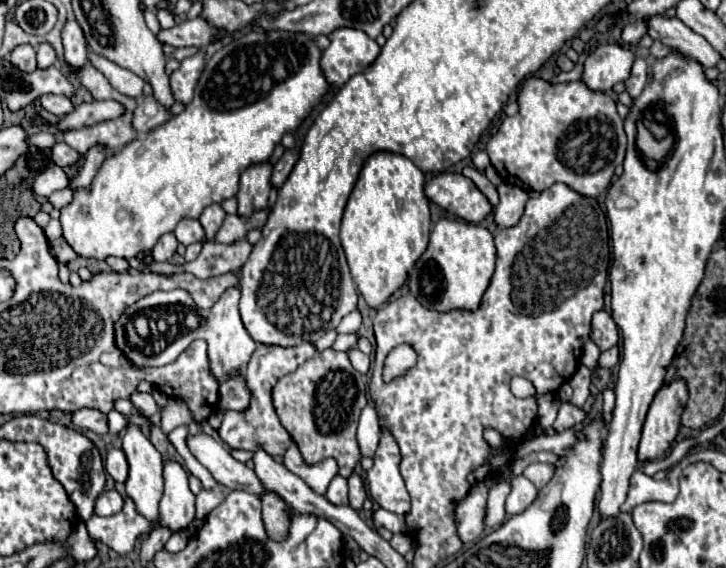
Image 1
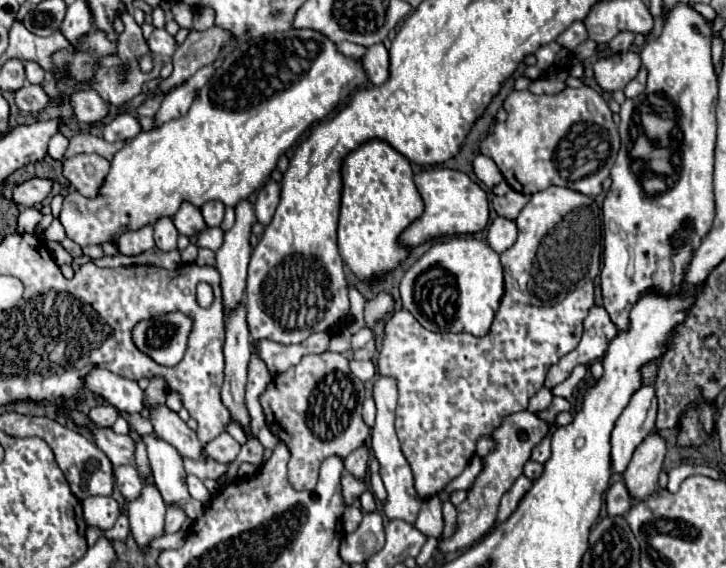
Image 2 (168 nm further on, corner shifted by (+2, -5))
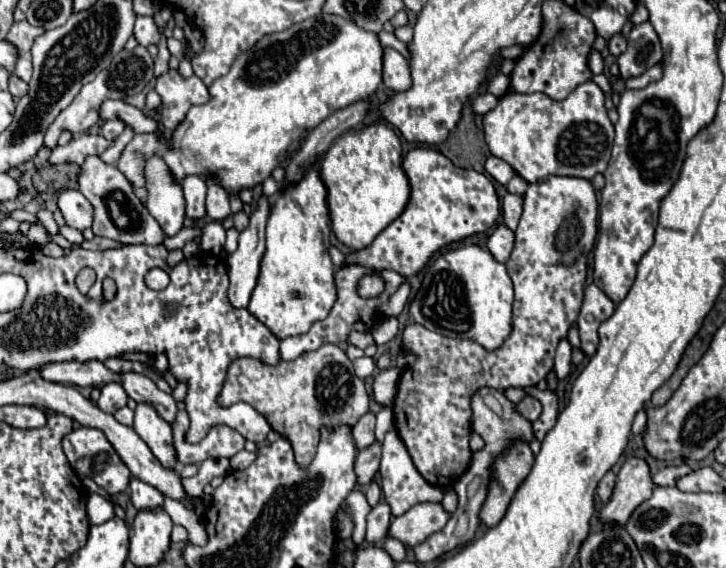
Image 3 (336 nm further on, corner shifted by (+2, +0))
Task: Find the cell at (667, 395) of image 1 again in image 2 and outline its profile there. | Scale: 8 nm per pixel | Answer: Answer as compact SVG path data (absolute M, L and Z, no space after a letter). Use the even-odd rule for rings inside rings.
M657 433L649 435L633 453L623 479L633 501L641 501L657 491L657 477L665 457L665 441Z

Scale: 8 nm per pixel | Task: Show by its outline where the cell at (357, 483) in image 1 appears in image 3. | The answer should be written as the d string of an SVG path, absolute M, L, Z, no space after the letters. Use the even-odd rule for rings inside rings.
M369 412L365 414L365 418L361 418L361 422L357 422L357 426L353 426L353 440L357 450L365 450L375 442L375 416Z

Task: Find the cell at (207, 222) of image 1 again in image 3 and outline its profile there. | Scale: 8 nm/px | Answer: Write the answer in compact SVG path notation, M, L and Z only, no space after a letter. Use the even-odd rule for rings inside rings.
M209 182L209 190L207 190L207 216L211 220L225 220L231 214L229 208L229 194L225 194L225 190L221 190L221 186L217 186L215 182Z

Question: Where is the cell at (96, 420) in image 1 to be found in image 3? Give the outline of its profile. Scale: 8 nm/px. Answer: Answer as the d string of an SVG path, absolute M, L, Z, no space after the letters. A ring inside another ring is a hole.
M111 382L109 386L103 386L101 396L97 400L97 406L103 412L115 412L115 410L127 406L127 394L125 394L123 386L117 386L115 382Z

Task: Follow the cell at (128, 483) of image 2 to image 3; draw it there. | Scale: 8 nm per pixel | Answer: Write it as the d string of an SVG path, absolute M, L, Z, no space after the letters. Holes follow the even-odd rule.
M131 478L129 490L131 490L131 502L137 510L163 504L163 494L157 488L149 486L147 482L141 482L139 478Z

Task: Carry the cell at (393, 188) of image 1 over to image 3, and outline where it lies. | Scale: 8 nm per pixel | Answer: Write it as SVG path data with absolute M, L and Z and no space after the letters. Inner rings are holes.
M383 122L339 136L323 156L321 178L327 186L331 228L337 240L351 250L367 248L375 236L401 216L411 196L411 184L403 170L401 142L393 128Z

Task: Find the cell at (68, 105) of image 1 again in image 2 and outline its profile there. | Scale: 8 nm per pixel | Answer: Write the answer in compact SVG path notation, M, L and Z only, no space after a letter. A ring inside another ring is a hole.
M25 83L21 89L15 91L15 103L21 111L35 115L39 109L43 109L49 103L49 97L45 95L41 85Z

